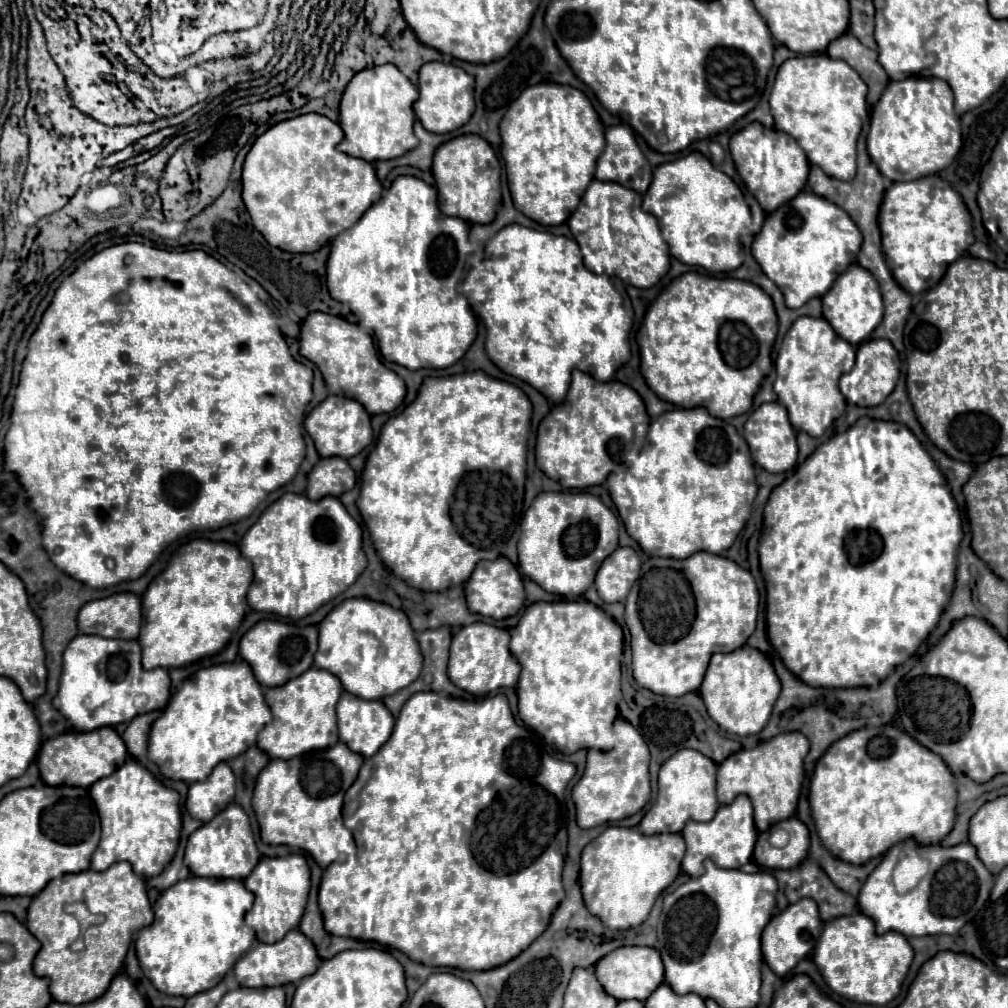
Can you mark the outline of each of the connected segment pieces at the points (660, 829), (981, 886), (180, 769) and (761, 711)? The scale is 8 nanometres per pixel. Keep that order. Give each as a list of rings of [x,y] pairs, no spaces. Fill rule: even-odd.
[[[678,750],[672,758],[668,758],[658,776],[658,796],[654,806],[646,812],[638,830],[646,836],[666,834],[666,832],[682,832],[688,820],[710,822],[720,808],[716,800],[716,764],[706,758],[698,750]]]
[[[913,839],[900,842],[890,848],[884,860],[864,882],[858,894],[858,908],[862,914],[876,922],[876,932],[884,934],[888,930],[900,932],[906,938],[910,936],[930,936],[930,934],[956,934],[966,922],[970,922],[978,910],[988,900],[988,894],[994,886],[994,876],[976,856],[972,844],[958,844],[944,848],[940,844],[920,846]],[[916,848],[918,856],[928,860],[928,872],[922,876],[918,886],[912,892],[898,894],[892,882],[892,870],[900,860],[900,854]]]
[[[244,660],[202,668],[184,680],[164,714],[152,724],[148,760],[170,780],[202,782],[218,762],[228,762],[256,744],[258,732],[272,722],[262,686]]]
[[[742,646],[730,654],[714,654],[698,690],[710,718],[726,732],[736,736],[758,734],[772,714],[772,706],[780,694],[780,680],[766,656],[750,646]]]

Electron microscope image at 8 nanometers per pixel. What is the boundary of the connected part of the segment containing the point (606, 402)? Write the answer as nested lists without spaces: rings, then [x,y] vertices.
[[[574,370],[564,404],[554,406],[538,426],[536,464],[564,488],[604,484],[610,472],[630,468],[632,456],[642,450],[648,426],[650,416],[638,392],[622,382],[596,382],[590,374]]]

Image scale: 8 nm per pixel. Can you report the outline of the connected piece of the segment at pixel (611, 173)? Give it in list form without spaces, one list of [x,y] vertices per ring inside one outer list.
[[[610,126],[606,130],[606,150],[598,158],[596,180],[618,182],[644,194],[652,182],[652,166],[634,140],[630,126]]]

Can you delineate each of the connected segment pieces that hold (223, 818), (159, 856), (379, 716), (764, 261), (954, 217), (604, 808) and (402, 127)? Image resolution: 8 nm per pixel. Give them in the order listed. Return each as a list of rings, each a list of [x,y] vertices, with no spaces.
[[[232,804],[212,822],[200,826],[196,832],[190,834],[186,854],[184,854],[184,864],[190,868],[194,876],[202,878],[234,878],[234,880],[244,880],[260,860],[260,852],[254,842],[254,834],[250,830],[250,820],[246,812],[238,806]]]
[[[128,758],[108,778],[90,786],[90,796],[100,814],[102,838],[92,854],[92,870],[106,870],[114,862],[130,862],[140,878],[158,876],[174,858],[180,838],[180,806],[178,792],[158,782],[134,758]]]
[[[344,692],[338,700],[336,718],[338,718],[340,742],[344,742],[352,752],[356,752],[360,756],[376,754],[376,750],[390,738],[392,728],[394,728],[394,718],[380,700],[362,700],[348,692]]]
[[[804,190],[796,198],[792,198],[792,202],[786,202],[784,206],[780,206],[780,210],[772,212],[766,218],[762,232],[754,240],[752,256],[760,264],[762,272],[780,288],[780,292],[784,294],[786,306],[800,308],[810,298],[820,298],[834,286],[836,278],[850,264],[856,262],[856,254],[858,254],[860,246],[862,246],[862,234],[860,234],[858,226],[852,222],[852,218],[840,206]]]
[[[938,175],[924,176],[912,182],[894,182],[880,208],[882,252],[896,282],[910,294],[934,288],[946,268],[966,252],[972,242],[972,216],[960,194]]]
[[[624,718],[614,722],[614,734],[616,746],[610,752],[588,750],[586,770],[572,788],[572,800],[576,804],[576,820],[580,828],[594,828],[606,822],[624,820],[642,810],[650,800],[650,752],[644,738]]]
[[[384,64],[384,66],[376,66],[372,70],[362,70],[360,74],[356,74],[356,78],[352,78],[352,82],[348,84],[348,90],[344,90],[344,98],[340,102],[340,126],[344,130],[344,142],[338,148],[348,156],[356,156],[366,162],[400,158],[406,152],[414,150],[418,146],[418,140],[412,130],[414,120],[416,120],[412,104],[416,100],[418,100],[416,86],[396,66]]]

